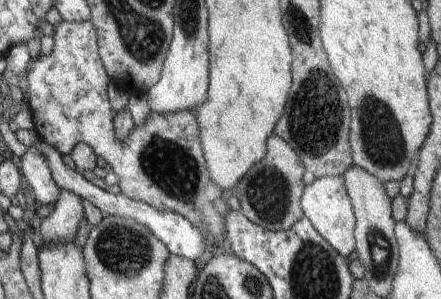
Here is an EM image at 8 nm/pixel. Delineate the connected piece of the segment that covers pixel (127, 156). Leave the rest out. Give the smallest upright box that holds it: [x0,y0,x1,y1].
[22,20,228,248]

